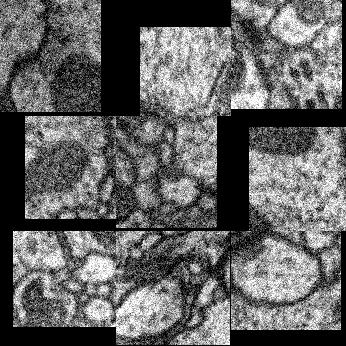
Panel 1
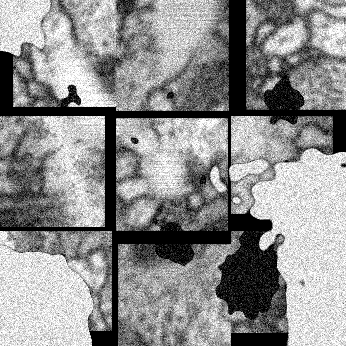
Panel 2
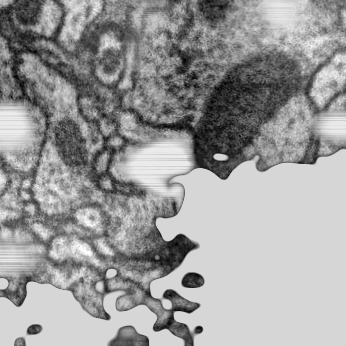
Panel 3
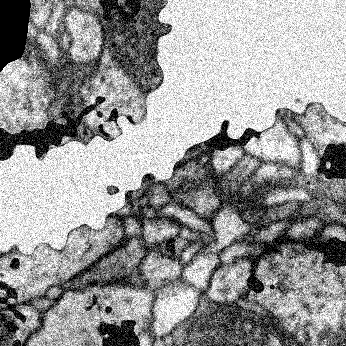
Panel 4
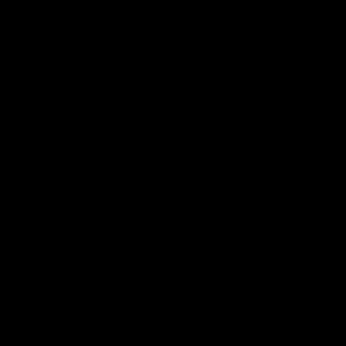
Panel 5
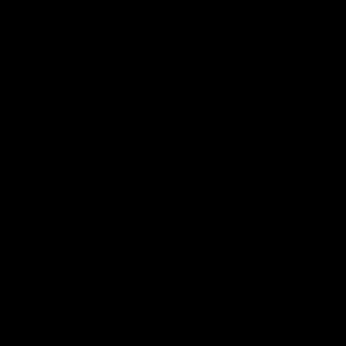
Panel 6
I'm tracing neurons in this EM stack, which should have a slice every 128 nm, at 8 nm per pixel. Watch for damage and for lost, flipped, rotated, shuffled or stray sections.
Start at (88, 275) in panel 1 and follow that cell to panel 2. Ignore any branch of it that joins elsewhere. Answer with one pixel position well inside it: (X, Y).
(289, 39)

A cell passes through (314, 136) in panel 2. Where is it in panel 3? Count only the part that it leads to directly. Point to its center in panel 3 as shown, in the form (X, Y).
(89, 217)

